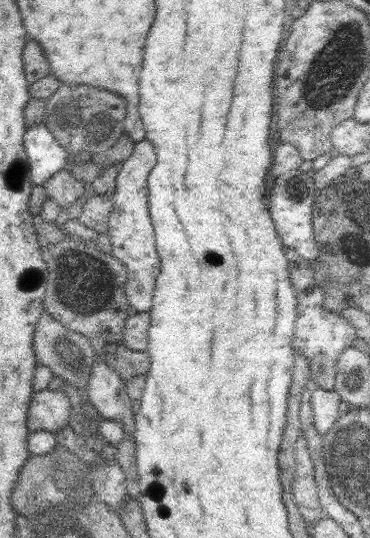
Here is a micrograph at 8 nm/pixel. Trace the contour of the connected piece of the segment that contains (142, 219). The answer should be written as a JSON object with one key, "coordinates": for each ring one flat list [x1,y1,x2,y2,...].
{"coordinates":[[141,140,133,146,131,156,121,164,121,170,115,180,113,192,113,208,109,212,109,244,111,256,123,262,127,268,127,282,125,282,125,296,133,308,133,312,149,312,153,304,153,290,157,276,161,272,161,262,157,258,155,248,155,232,151,224,151,214,147,206,147,176,157,162,157,152,149,140]]}

